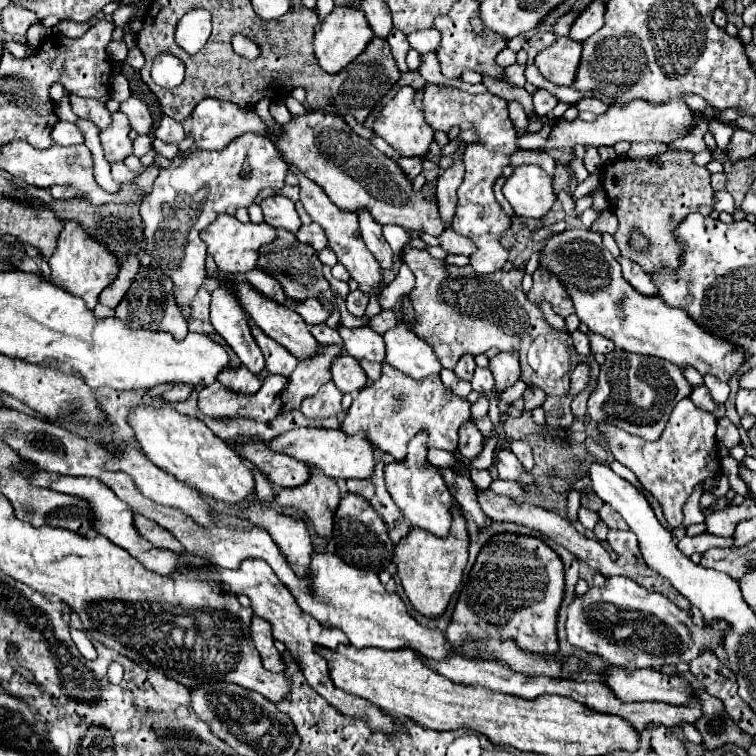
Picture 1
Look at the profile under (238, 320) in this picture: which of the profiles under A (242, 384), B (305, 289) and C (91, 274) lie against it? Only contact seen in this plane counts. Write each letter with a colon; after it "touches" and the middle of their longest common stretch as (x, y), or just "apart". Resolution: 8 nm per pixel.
A: touches (249, 369)
B: apart
C: apart

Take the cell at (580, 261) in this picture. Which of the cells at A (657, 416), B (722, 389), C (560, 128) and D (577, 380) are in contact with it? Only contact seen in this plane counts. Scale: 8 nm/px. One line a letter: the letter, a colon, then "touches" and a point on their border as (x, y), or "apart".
A: touches (649, 355)
B: touches (716, 377)
C: apart
D: apart

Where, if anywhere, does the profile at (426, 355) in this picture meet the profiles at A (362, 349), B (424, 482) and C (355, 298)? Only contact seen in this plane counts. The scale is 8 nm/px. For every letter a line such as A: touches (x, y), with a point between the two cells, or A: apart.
A: touches (385, 348)
B: apart
C: apart

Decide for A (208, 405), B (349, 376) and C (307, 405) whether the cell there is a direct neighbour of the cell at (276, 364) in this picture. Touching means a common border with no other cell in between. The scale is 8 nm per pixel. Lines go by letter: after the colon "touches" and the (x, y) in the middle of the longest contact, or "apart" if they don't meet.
A: touches (278, 374)
B: apart
C: apart

